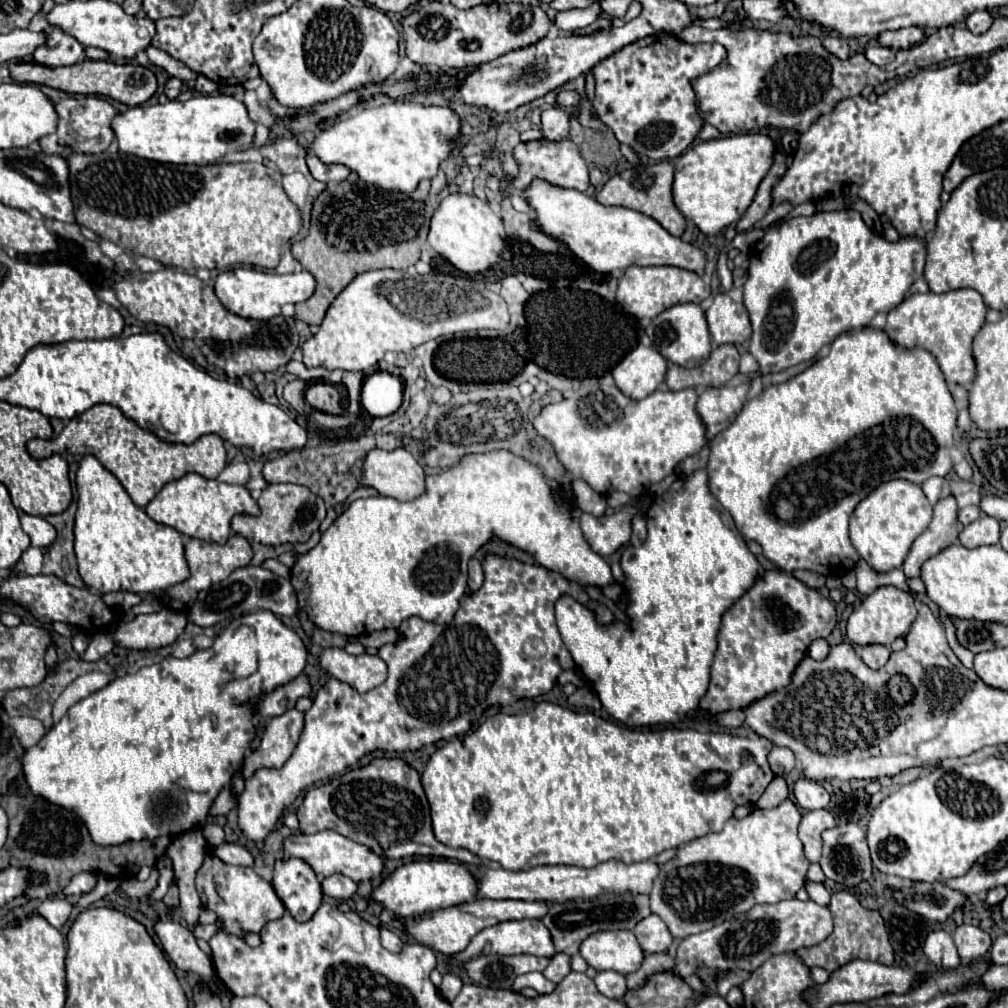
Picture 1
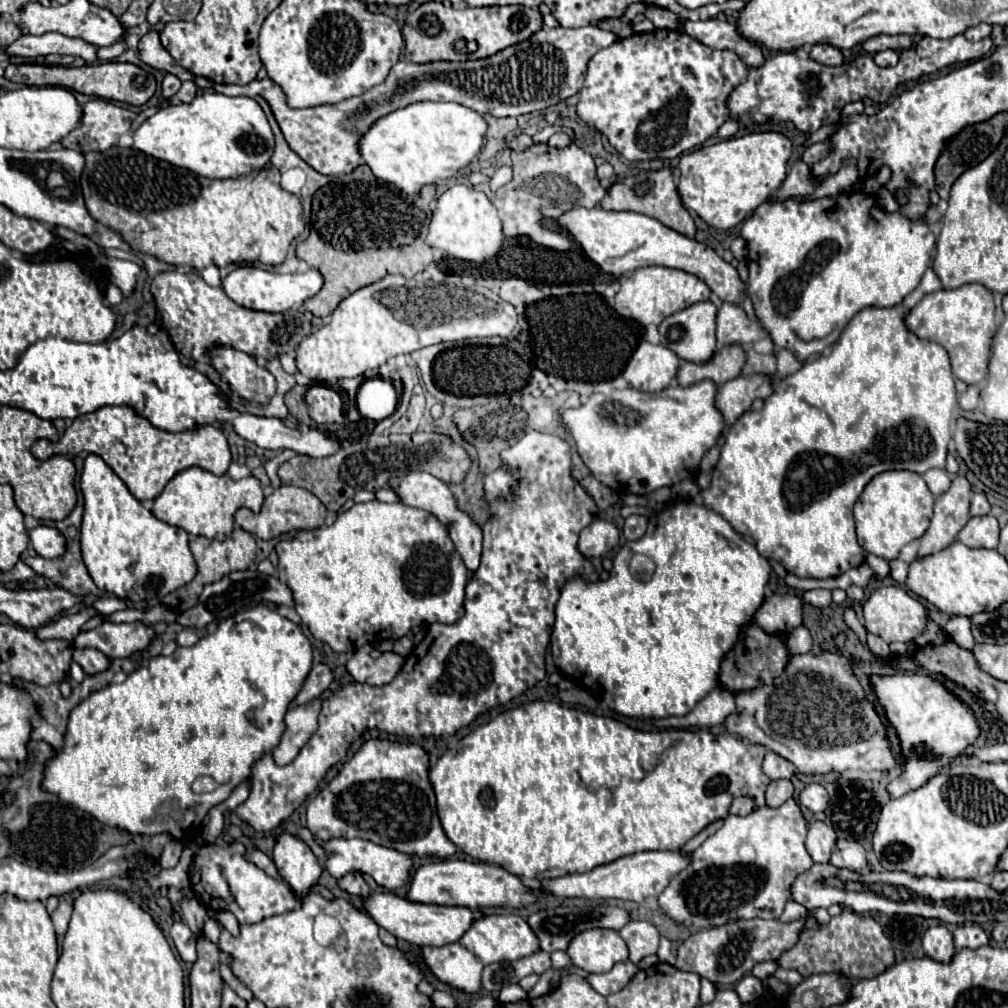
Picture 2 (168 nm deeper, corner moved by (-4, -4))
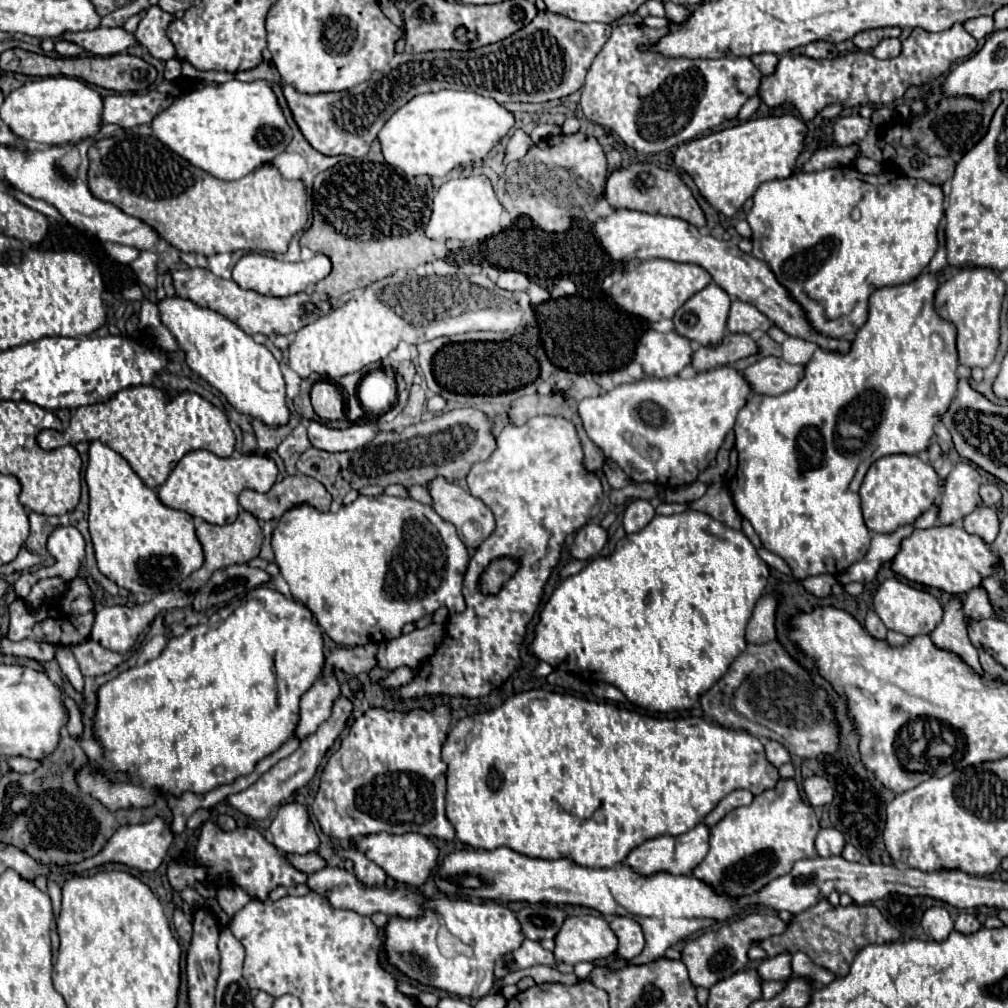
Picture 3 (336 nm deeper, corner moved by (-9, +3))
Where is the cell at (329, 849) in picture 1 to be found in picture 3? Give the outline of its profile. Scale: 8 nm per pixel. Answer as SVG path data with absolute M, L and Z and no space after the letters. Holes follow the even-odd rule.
M376 833L366 835L354 841L356 849L362 851L370 861L380 865L388 877L392 877L398 883L406 883L412 887L420 887L428 877L430 871L436 865L438 849L432 845L432 841L420 833L406 833L406 835L390 835L390 833Z

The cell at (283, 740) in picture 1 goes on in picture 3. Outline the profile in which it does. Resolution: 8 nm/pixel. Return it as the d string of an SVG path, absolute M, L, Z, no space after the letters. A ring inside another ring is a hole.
M334 675L320 677L300 699L300 721L294 737L306 739L312 735L328 717L334 699L340 697L340 685Z

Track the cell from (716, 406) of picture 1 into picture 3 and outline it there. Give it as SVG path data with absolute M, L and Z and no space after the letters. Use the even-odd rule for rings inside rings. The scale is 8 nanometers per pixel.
M764 357L742 373L756 395L782 395L804 375L802 365L790 365L780 357Z

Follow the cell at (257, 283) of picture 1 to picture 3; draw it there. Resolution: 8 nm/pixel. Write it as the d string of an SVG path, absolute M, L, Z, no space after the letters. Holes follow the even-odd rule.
M246 253L232 269L232 279L242 287L256 291L266 297L288 297L300 291L310 291L310 287L322 281L330 273L330 259L326 255L316 255L310 261L278 261L260 253Z

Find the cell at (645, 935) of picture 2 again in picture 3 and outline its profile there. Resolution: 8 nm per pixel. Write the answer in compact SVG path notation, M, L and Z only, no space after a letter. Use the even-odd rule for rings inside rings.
M614 917L614 921L610 921L610 927L614 929L614 933L616 933L618 941L620 941L620 947L618 947L620 957L630 961L632 957L642 953L642 949L646 945L646 939L644 939L642 927L634 919Z

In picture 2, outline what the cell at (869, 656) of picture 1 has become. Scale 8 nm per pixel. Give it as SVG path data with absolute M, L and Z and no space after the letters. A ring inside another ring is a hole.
M867 634L867 644L869 644L869 650L871 650L873 654L879 654L879 656L889 656L889 654L891 654L887 642L881 640L881 638L875 636L875 634Z

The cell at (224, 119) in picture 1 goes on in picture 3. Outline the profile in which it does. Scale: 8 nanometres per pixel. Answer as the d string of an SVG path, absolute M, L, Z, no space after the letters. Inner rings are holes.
M266 81L210 83L176 99L152 121L152 135L194 167L218 179L242 179L256 167L270 163L292 139L292 131Z

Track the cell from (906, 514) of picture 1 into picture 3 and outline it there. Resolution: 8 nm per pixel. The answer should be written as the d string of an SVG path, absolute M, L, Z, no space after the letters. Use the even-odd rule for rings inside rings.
M888 455L872 463L860 487L862 513L872 533L894 533L902 525L912 525L938 495L938 475L916 455Z

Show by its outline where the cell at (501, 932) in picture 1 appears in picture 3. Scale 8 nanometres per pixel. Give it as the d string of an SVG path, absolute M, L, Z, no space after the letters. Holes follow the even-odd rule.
M458 899L444 901L446 926L440 926L440 917L442 915L434 909L426 909L424 917L418 921L392 917L386 925L388 961L404 961L408 967L408 977L412 979L412 975L420 975L418 981L422 985L432 985L460 997L480 999L488 995L494 987L494 961L504 953L516 951L524 943L524 933L520 931L520 921L516 919L516 913L506 905L494 901L472 903Z

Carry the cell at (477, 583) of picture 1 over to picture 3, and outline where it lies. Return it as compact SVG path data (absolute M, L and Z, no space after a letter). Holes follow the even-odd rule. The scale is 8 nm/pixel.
M434 477L428 483L428 495L432 497L432 509L448 523L452 523L458 533L464 533L464 527L468 523L474 523L478 527L478 539L468 541L462 535L462 541L466 547L476 549L484 539L490 537L494 531L494 517L492 511L476 497L472 497L466 489L462 489L456 483L448 483L444 477Z

